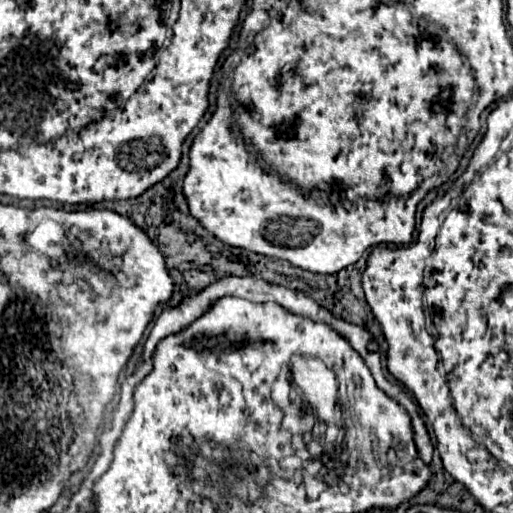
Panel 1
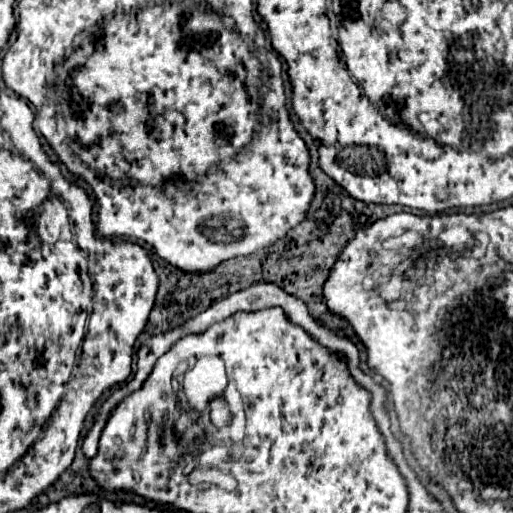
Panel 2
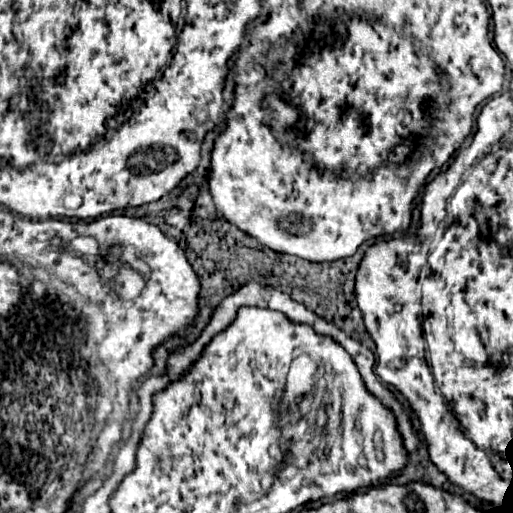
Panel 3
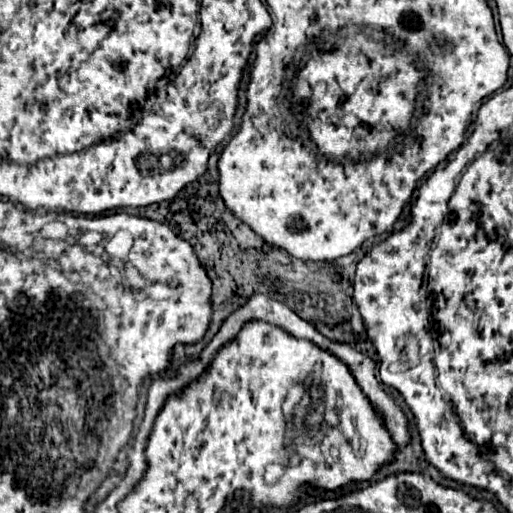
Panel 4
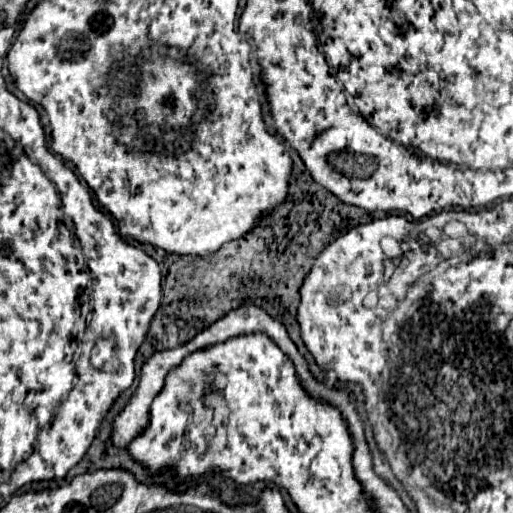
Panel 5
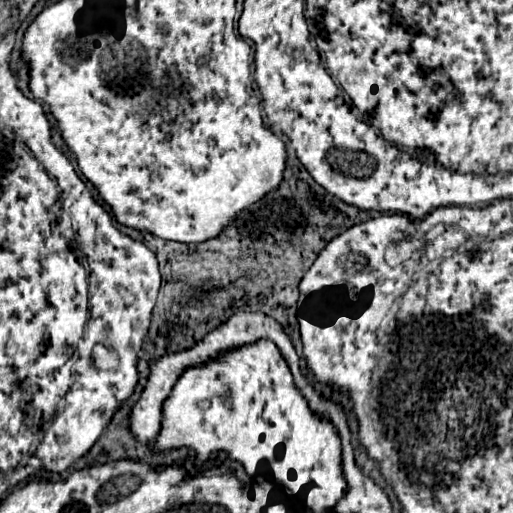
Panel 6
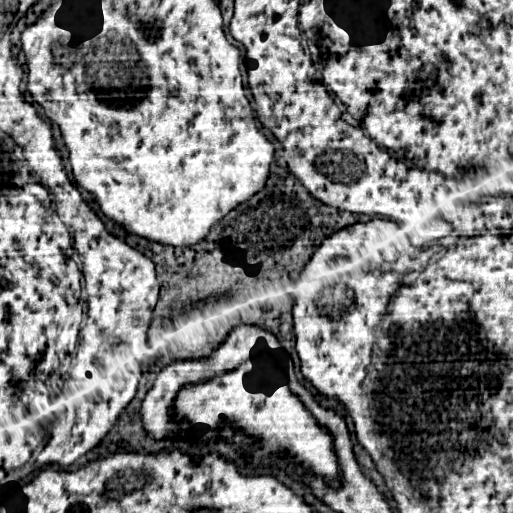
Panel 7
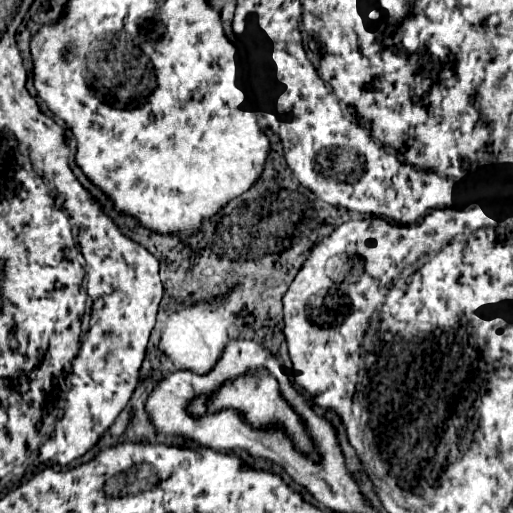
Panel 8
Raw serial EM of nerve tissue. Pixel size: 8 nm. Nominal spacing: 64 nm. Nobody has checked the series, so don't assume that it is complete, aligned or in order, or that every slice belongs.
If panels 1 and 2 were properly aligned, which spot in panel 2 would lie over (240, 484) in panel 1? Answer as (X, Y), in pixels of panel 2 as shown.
(270, 482)

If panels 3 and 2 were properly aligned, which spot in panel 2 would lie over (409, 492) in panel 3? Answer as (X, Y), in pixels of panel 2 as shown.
(99, 495)

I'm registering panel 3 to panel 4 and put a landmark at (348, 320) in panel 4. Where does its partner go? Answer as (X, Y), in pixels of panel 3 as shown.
(347, 313)

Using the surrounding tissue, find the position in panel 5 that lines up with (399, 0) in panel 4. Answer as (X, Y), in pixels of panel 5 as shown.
(114, 0)

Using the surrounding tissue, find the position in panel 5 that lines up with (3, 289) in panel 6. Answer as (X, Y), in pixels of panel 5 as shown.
(4, 290)

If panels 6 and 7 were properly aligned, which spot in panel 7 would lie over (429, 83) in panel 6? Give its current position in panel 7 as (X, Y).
(419, 84)

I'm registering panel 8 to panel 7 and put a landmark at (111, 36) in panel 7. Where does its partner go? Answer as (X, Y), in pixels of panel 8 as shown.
(115, 34)

